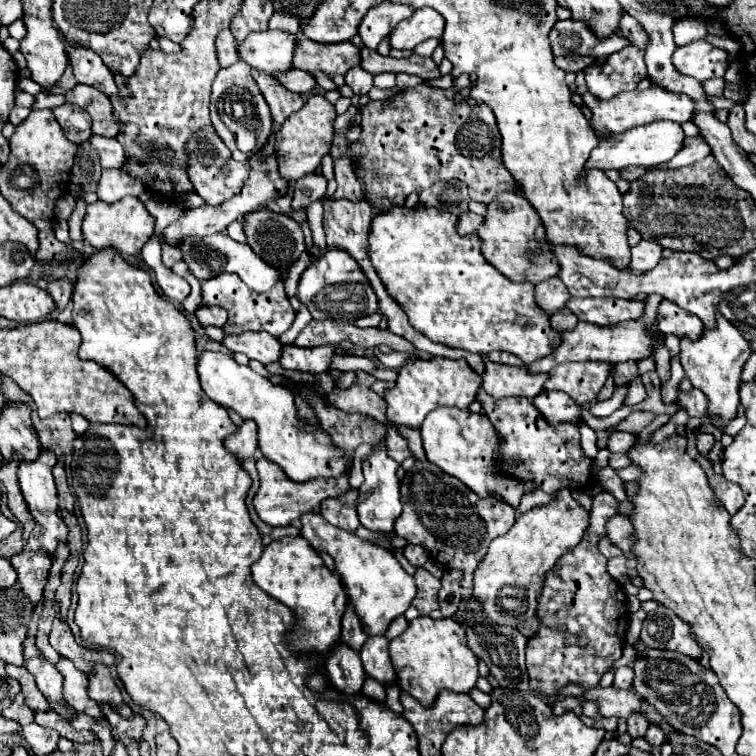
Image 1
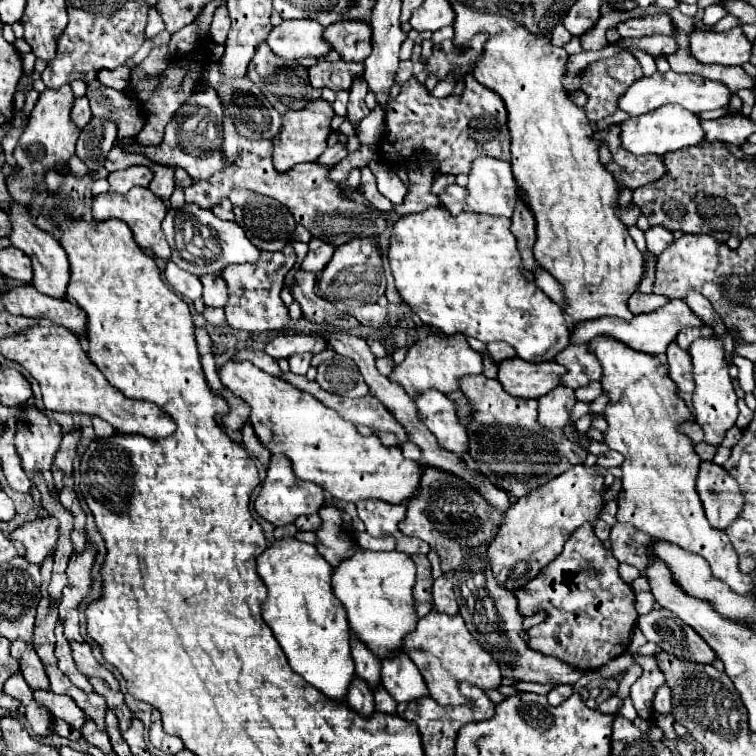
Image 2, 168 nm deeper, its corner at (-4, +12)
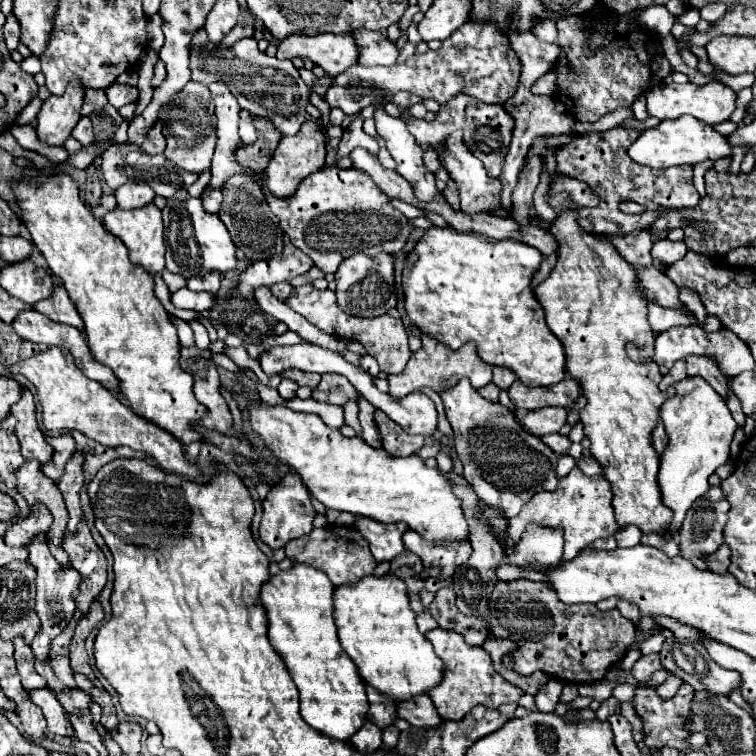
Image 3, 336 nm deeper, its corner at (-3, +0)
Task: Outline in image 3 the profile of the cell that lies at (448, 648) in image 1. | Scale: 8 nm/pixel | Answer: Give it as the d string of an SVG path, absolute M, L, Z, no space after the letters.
M436 628L426 634L426 638L432 642L434 652L444 660L444 680L440 686L432 688L428 696L436 704L436 710L444 720L462 720L474 706L482 704L486 708L498 708L500 704L518 702L524 696L524 690L518 686L508 684L492 666L490 654L482 646L468 646L460 634L454 634L450 630Z

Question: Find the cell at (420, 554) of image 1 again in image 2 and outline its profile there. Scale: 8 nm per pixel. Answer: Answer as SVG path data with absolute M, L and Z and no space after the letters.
M397 534L397 550L405 552L405 554L427 554L429 552L429 546L419 540L419 538L411 538L411 536L403 536L403 534Z

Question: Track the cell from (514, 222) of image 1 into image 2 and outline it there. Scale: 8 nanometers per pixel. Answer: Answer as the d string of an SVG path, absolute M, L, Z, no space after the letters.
M477 158L469 174L467 206L473 212L511 218L519 200L519 186L513 180L509 162L493 158Z

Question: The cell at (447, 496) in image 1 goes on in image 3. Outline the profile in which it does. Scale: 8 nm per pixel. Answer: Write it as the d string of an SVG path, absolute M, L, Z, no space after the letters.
M408 530L404 534L404 544L406 544L406 550L414 552L422 560L422 564L424 564L424 568L428 568L430 576L436 576L436 578L450 578L456 572L456 568L460 568L472 552L470 544L466 544L466 542L428 544L414 530Z

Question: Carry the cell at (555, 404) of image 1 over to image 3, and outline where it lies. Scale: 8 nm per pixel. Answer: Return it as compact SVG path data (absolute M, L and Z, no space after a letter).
M540 408L526 414L522 412L520 422L530 434L544 436L558 432L566 424L566 412L562 408Z

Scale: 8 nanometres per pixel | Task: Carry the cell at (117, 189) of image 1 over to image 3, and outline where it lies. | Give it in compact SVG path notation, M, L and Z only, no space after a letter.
M124 184L116 190L118 208L134 210L150 204L154 200L154 190L148 184Z

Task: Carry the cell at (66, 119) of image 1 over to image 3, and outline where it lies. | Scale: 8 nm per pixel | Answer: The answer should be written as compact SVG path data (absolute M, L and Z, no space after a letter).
M82 116L80 122L74 126L72 136L74 136L82 146L96 142L96 136L94 136L94 132L92 132L92 124L90 124L90 120L86 120L86 116Z

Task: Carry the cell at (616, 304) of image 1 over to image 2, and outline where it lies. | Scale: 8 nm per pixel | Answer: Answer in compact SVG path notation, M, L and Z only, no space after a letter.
M635 292L631 298L629 298L629 310L633 314L639 314L639 312L651 312L663 304L667 304L669 298L665 296L659 296L659 294L643 294L643 292Z

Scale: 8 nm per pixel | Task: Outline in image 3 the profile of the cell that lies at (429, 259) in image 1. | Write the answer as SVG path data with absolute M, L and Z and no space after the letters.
M432 226L414 248L418 260L404 272L404 306L410 320L442 344L458 350L466 342L476 342L478 356L490 366L512 370L526 386L554 386L566 378L564 348L544 320L544 308L534 298L530 286L540 268L542 254L514 240L492 240L480 234L462 234L454 228Z

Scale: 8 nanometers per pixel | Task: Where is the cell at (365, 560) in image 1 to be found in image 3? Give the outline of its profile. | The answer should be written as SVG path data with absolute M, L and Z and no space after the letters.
M368 576L350 588L336 588L336 626L342 648L354 660L360 676L380 694L402 702L426 694L442 682L444 662L434 654L432 644L416 628L416 614L410 610L406 584L396 576Z

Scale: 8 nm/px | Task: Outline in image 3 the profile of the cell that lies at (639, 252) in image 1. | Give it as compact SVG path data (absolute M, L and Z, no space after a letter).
M664 238L664 240L654 242L654 246L652 246L652 258L658 258L658 260L662 260L668 266L674 264L676 260L680 260L686 252L688 252L688 246L686 246L684 240L672 242L672 240Z

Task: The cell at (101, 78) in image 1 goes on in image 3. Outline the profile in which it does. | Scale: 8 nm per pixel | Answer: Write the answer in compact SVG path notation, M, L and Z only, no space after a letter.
M112 84L106 90L106 96L108 96L108 102L112 102L116 108L120 108L120 106L136 102L138 90L136 90L136 86L128 86L128 84Z

